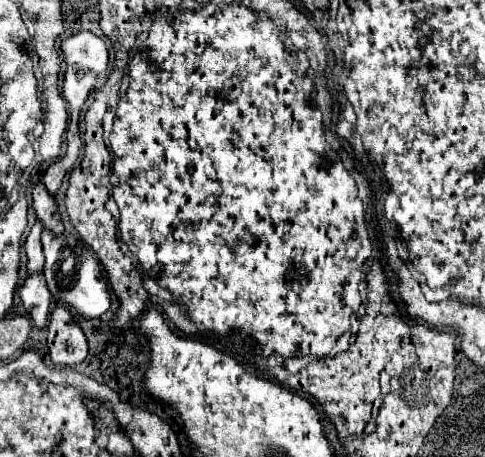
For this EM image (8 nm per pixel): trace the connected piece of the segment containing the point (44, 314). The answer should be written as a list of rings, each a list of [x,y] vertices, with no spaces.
[[[42,274],[28,276],[24,286],[18,290],[24,308],[36,328],[44,328],[48,322],[48,308],[50,308],[50,292],[46,288],[46,280]]]

